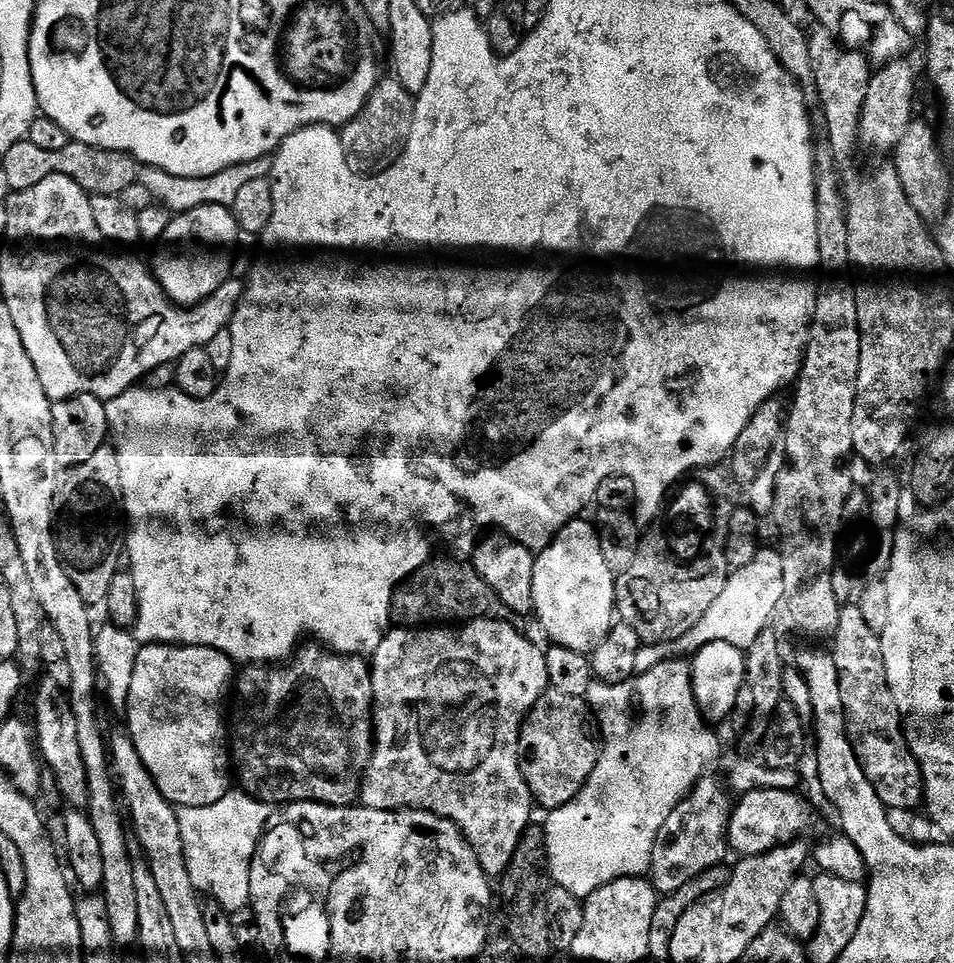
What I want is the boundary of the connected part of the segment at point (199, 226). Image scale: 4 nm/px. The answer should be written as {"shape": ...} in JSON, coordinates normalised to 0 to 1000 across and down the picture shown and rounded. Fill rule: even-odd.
{"shape":[[[234,212],[208,214],[179,227],[172,241],[172,259],[164,270],[164,278],[161,274],[161,286],[168,300],[182,316],[204,318],[222,307],[224,301],[240,290],[249,234],[242,215]]]}

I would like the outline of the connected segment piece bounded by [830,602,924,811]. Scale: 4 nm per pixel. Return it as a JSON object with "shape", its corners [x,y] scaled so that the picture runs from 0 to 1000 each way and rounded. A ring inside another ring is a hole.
{"shape":[[[886,626],[881,636],[882,645],[872,669],[876,670],[870,673],[870,680],[878,696],[883,733],[895,783],[912,816],[916,816],[916,825],[920,825],[928,839],[963,840],[969,833],[969,805],[948,765],[943,738],[929,704],[929,687],[921,659],[908,650],[900,626]]]}

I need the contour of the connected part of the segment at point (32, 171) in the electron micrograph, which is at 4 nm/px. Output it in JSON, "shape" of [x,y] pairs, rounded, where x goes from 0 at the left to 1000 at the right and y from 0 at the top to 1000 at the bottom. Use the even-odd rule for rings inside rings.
{"shape":[[[28,144],[10,152],[2,168],[4,183],[8,186],[14,200],[27,198],[31,193],[44,189],[44,185],[72,183],[78,185],[78,189],[85,191],[89,199],[96,204],[126,204],[136,193],[144,191],[148,173],[147,167],[134,158],[107,156],[79,147],[72,147],[69,156],[44,156]]]}

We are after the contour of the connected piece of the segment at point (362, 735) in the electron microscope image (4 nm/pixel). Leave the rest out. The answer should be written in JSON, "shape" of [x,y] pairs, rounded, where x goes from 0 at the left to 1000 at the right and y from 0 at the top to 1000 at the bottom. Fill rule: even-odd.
{"shape":[[[339,671],[316,672],[297,692],[260,692],[247,706],[249,729],[241,758],[243,795],[253,819],[282,837],[332,834],[368,838],[374,834],[392,776],[390,696],[385,684],[358,681]]]}

